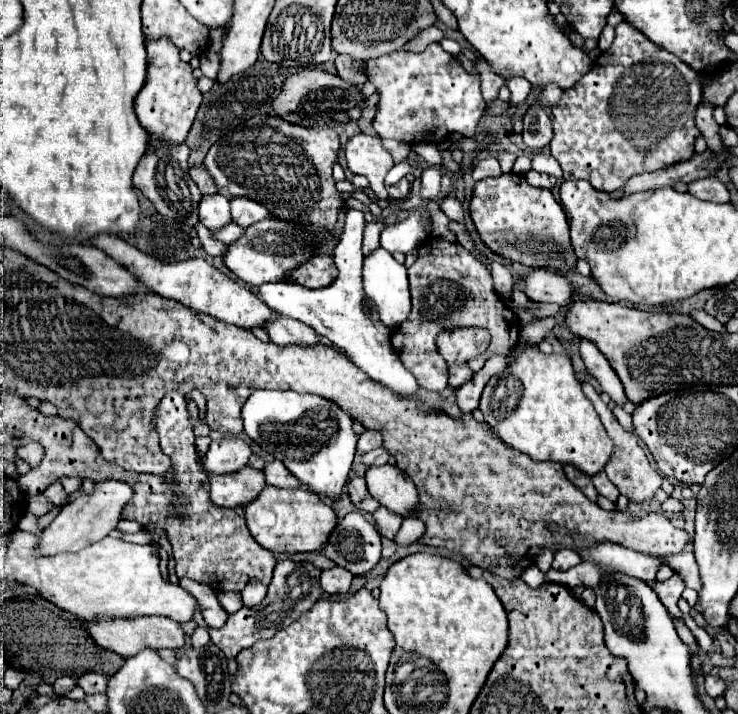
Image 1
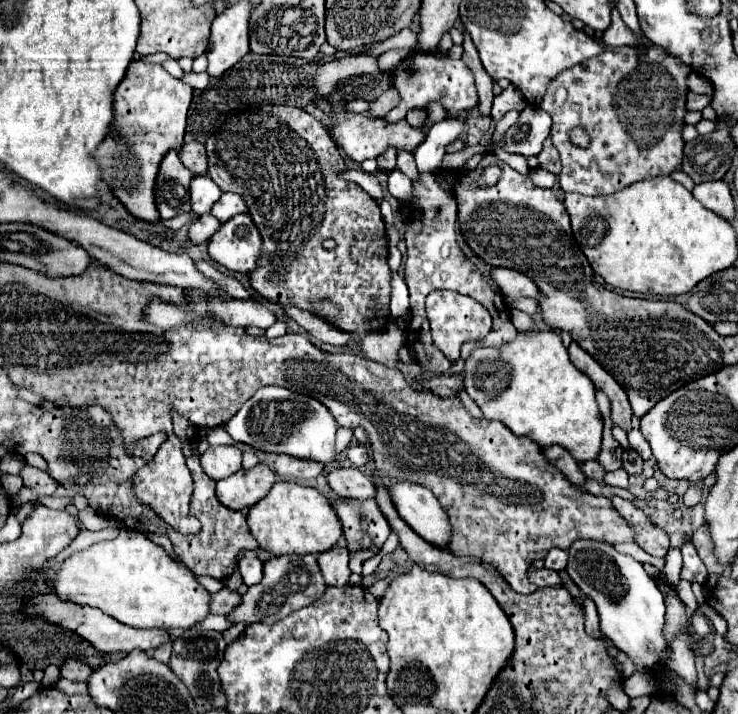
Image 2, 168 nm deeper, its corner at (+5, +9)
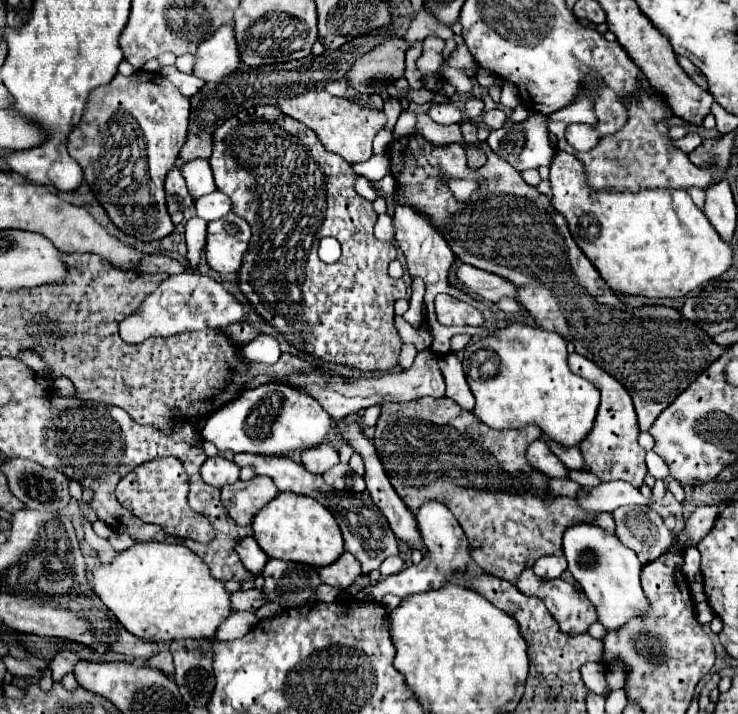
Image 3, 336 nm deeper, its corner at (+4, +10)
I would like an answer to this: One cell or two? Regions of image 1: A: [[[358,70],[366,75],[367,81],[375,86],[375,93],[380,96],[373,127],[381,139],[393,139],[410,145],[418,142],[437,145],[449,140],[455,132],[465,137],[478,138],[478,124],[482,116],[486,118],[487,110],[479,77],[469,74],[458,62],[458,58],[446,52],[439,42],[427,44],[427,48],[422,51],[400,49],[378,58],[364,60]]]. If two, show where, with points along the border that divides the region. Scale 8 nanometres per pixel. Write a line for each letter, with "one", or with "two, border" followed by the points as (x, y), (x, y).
A: one

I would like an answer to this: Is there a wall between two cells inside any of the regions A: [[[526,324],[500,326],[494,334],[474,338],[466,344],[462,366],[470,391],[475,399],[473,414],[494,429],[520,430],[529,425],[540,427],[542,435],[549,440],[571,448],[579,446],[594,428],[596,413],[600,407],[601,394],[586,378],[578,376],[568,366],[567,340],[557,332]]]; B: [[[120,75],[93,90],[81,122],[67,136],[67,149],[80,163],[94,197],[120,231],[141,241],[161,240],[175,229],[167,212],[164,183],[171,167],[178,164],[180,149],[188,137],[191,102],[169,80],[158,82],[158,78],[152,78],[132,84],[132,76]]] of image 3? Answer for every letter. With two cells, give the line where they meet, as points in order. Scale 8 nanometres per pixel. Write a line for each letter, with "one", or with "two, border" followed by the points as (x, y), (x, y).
A: one
B: one

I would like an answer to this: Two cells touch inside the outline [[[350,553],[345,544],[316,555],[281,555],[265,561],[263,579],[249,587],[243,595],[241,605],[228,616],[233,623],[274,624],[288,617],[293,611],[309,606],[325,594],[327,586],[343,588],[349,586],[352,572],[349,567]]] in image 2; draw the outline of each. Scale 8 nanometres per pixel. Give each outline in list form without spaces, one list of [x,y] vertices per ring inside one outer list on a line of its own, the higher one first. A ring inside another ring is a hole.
[[[345,544],[315,556],[327,586],[339,588],[349,586],[349,577],[352,572],[349,567],[350,553]]]
[[[281,555],[265,561],[263,579],[249,587],[243,595],[241,605],[228,616],[233,623],[266,623],[274,624],[288,617],[293,611],[309,606],[325,594],[327,583],[321,574],[315,555]]]

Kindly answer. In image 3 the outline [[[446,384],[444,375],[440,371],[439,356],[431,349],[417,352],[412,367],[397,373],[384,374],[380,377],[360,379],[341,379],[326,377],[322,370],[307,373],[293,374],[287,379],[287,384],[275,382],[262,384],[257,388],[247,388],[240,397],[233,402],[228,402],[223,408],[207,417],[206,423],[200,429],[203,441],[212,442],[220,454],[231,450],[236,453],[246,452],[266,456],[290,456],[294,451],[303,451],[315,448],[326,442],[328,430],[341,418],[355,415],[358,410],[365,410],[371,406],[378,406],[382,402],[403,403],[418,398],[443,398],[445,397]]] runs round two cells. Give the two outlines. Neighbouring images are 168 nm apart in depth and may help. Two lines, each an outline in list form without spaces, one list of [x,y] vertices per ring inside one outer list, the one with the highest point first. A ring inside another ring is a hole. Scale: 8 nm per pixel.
[[[431,349],[417,352],[412,367],[397,373],[384,374],[380,377],[360,379],[341,379],[326,377],[322,370],[293,374],[287,379],[287,385],[299,389],[302,393],[318,400],[322,409],[333,418],[334,422],[349,415],[355,415],[358,410],[365,410],[371,406],[378,406],[382,402],[403,403],[418,398],[445,397],[446,384],[444,375],[440,371],[439,356]]]
[[[275,382],[247,388],[240,397],[207,417],[200,429],[203,441],[212,442],[220,454],[231,450],[266,456],[290,456],[294,451],[315,448],[326,442],[333,418],[318,400],[287,384]]]

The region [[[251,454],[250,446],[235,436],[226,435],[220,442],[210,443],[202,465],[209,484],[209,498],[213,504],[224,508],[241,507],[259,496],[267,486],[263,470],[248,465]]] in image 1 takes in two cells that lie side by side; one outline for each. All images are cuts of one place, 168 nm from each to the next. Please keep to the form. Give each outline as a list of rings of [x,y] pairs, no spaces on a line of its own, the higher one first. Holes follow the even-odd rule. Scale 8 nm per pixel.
[[[226,435],[220,442],[210,443],[202,465],[213,473],[237,472],[239,468],[248,465],[251,454],[252,450],[244,440]]]
[[[243,466],[237,472],[213,473],[203,467],[209,484],[209,498],[216,506],[224,508],[241,507],[260,495],[267,486],[263,470]]]

